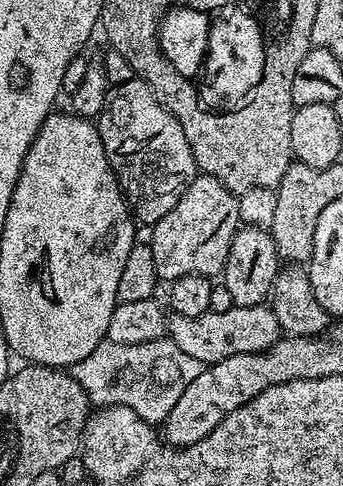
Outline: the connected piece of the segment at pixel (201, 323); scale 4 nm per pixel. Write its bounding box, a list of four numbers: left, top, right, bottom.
[168,304,283,366]

